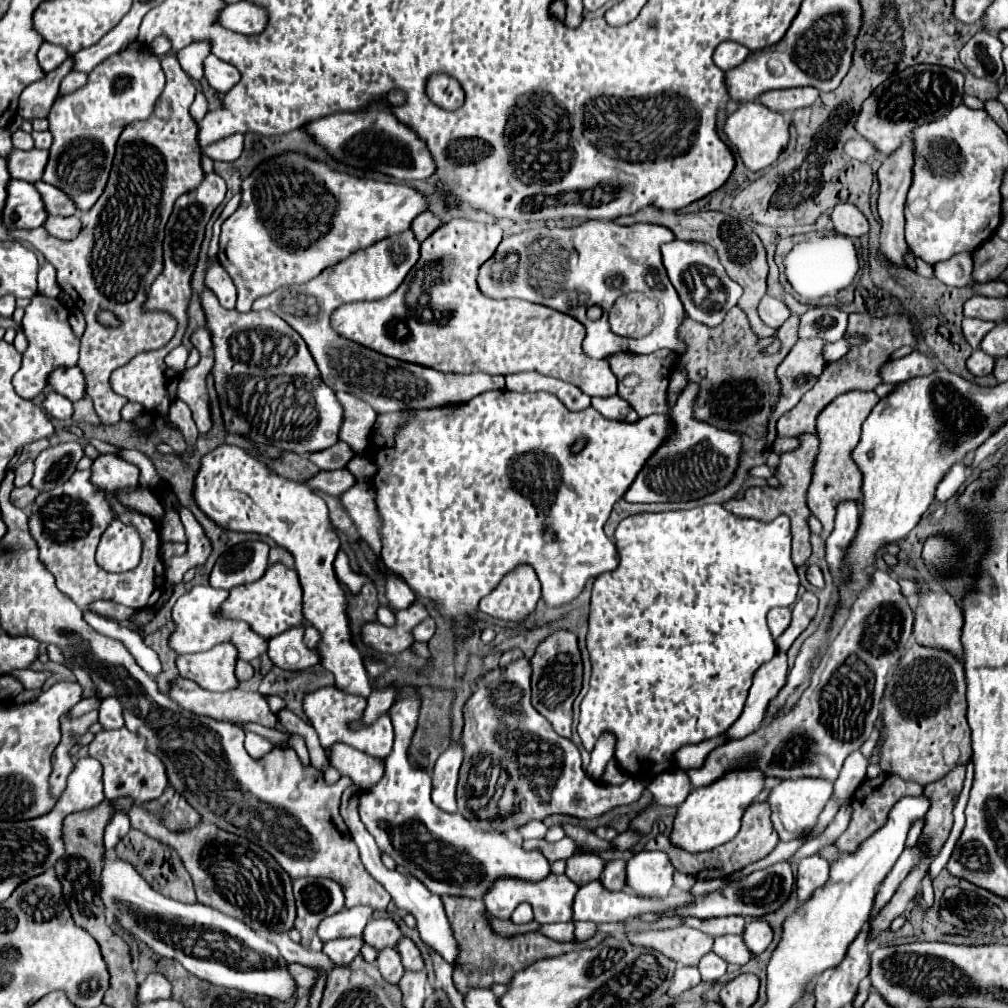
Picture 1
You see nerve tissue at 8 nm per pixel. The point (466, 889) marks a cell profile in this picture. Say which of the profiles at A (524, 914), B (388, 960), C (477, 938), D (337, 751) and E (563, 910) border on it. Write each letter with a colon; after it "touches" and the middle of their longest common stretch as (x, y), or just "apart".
A: apart
B: apart
C: touches (462, 896)
D: touches (380, 779)
E: touches (514, 878)

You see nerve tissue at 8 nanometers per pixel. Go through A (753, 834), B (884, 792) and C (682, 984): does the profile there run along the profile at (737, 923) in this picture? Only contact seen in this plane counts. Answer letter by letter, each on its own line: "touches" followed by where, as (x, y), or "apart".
A: apart
B: apart
C: apart

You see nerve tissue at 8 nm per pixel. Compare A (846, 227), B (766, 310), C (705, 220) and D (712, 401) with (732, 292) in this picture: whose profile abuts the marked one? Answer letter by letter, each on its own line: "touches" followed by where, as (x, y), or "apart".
A: apart
B: apart
C: touches (719, 261)
D: touches (705, 323)

